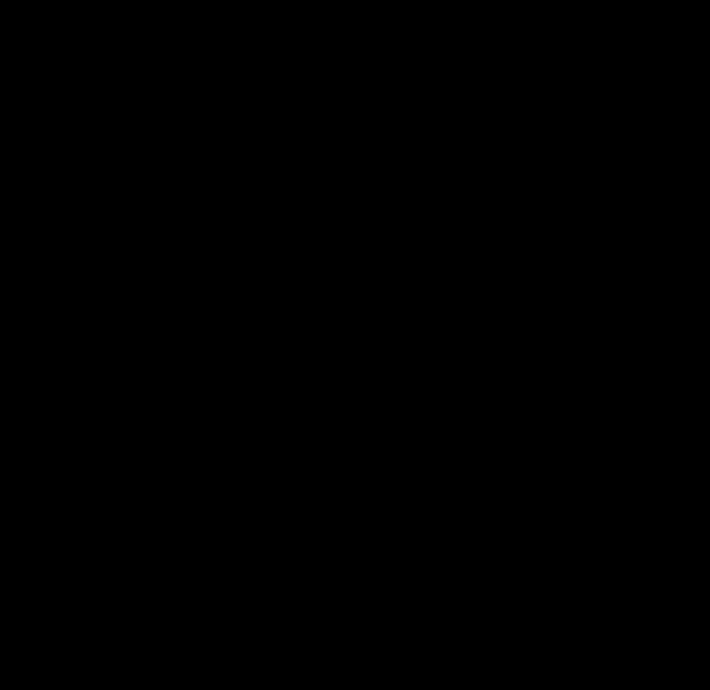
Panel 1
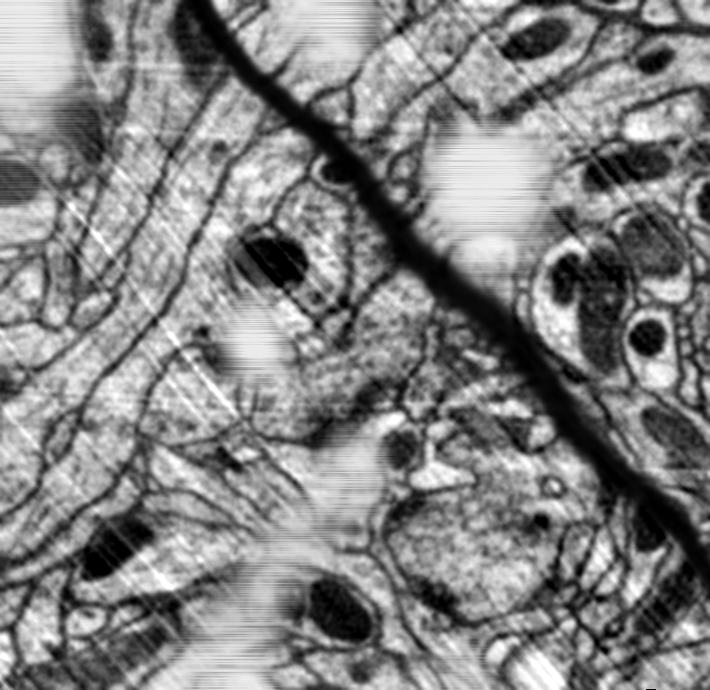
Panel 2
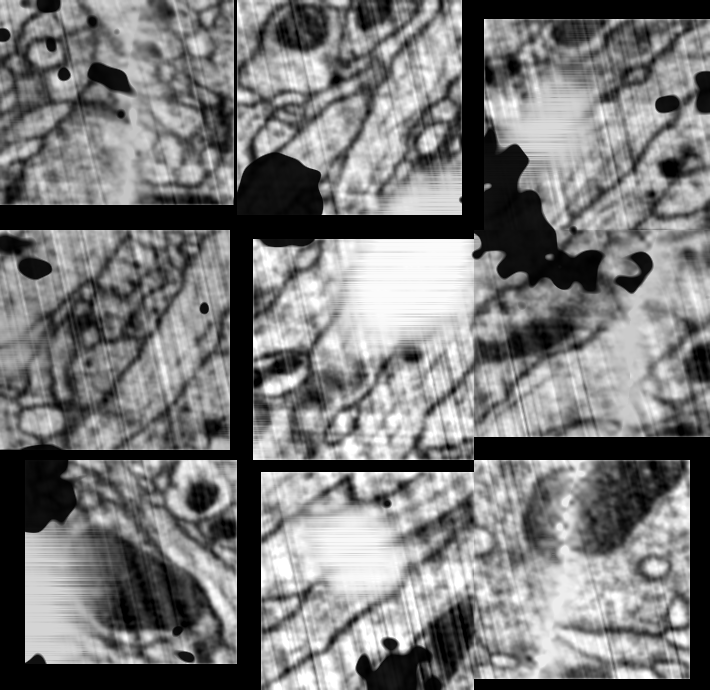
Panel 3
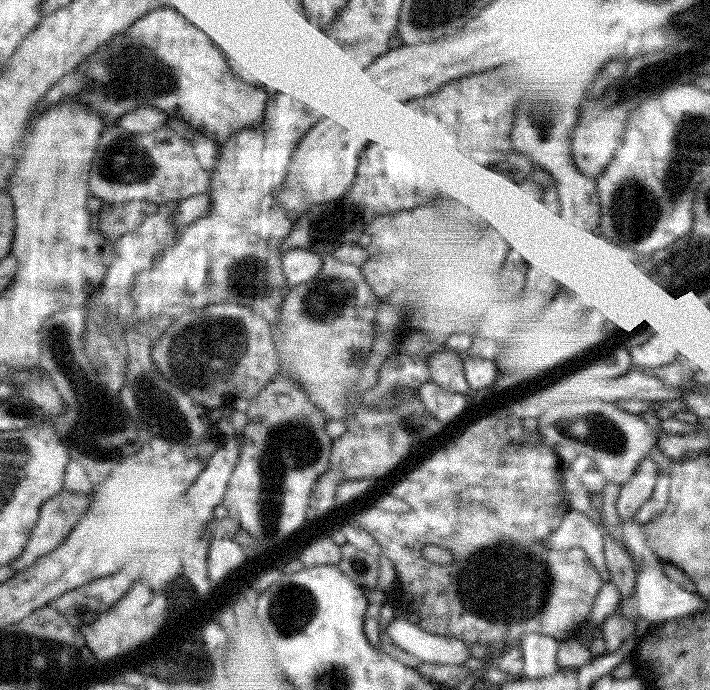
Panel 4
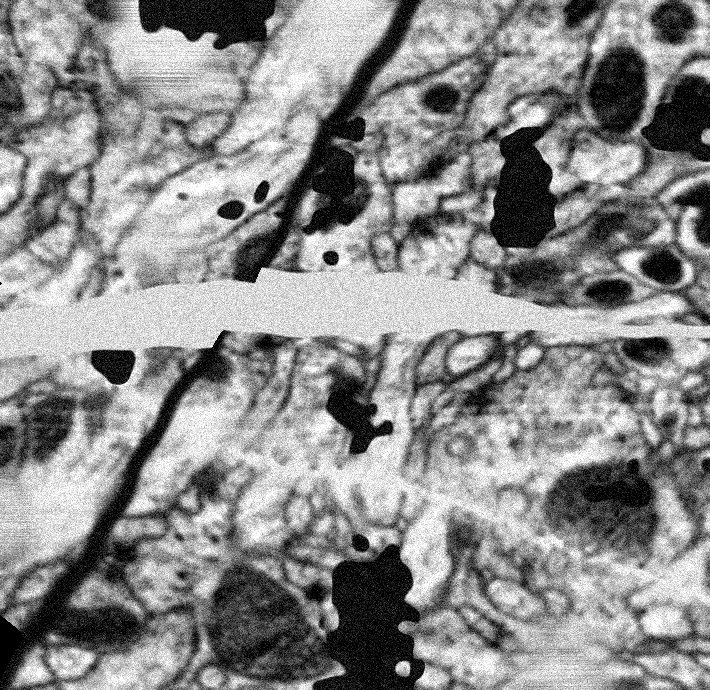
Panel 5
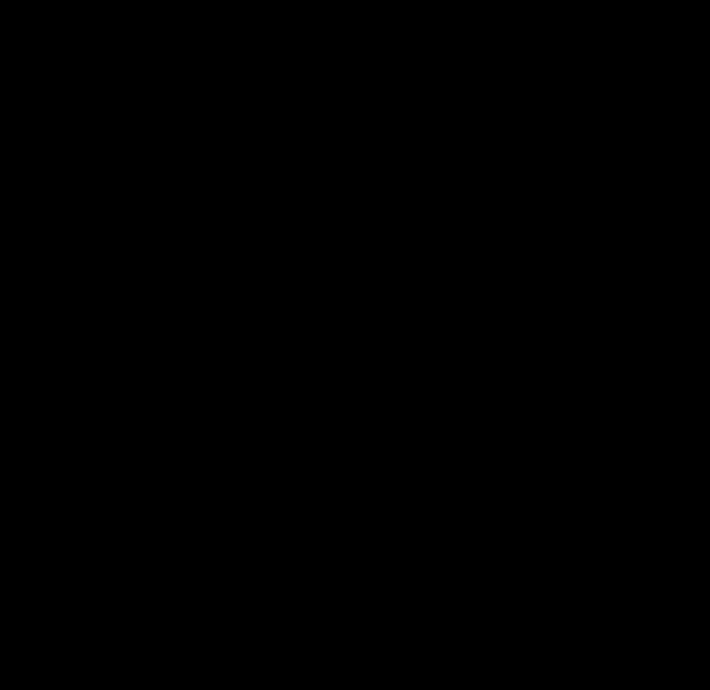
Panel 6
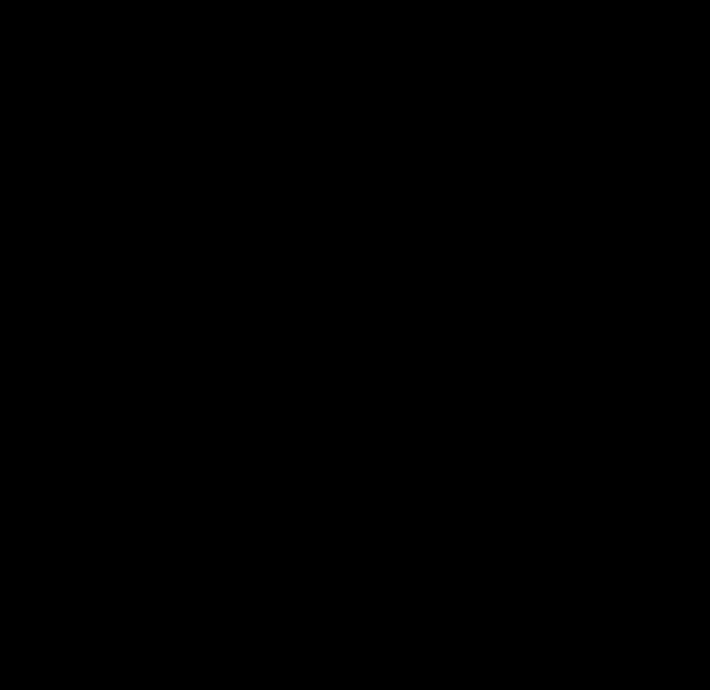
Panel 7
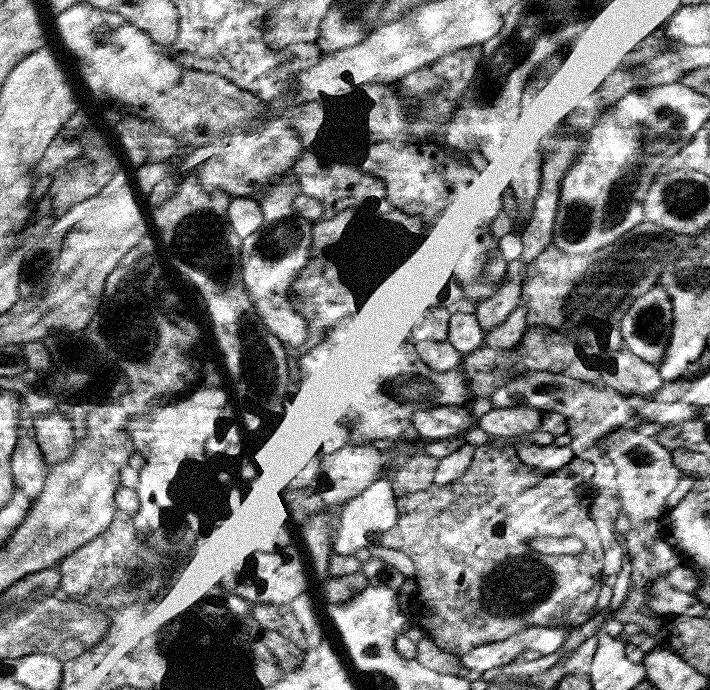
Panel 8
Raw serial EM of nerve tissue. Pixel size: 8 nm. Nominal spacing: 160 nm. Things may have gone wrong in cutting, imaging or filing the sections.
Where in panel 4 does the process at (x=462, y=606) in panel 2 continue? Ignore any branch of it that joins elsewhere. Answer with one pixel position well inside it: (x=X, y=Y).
(x=489, y=493)

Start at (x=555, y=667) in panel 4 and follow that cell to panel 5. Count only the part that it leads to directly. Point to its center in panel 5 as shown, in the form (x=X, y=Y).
(x=662, y=623)

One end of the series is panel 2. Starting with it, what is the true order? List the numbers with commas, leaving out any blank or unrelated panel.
2, 8, 4, 5, 3

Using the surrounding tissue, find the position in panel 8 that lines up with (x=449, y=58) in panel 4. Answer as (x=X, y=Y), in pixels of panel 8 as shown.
(x=362, y=63)

